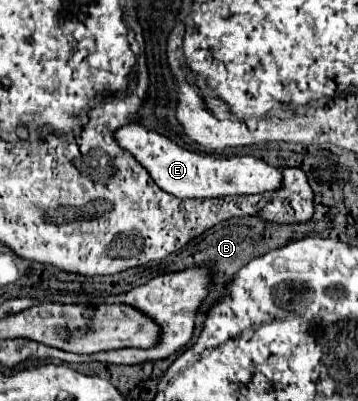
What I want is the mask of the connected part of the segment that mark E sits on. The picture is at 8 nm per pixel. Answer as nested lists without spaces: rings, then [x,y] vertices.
[[[137,124],[121,126],[115,132],[115,142],[127,150],[155,180],[159,188],[177,198],[221,198],[221,196],[241,196],[241,194],[263,194],[283,188],[283,174],[269,166],[267,162],[253,156],[231,156],[231,158],[213,158],[201,156],[189,150],[179,148],[175,142],[165,136],[147,130]]]

